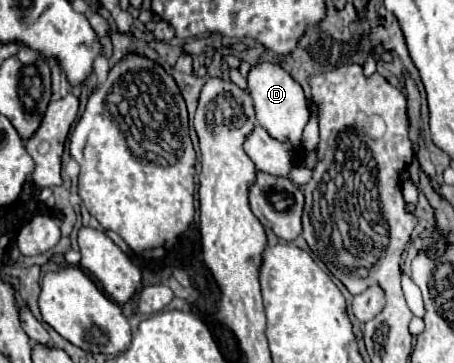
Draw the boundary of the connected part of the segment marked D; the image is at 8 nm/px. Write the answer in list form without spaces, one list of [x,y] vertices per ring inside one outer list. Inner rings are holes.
[[[260,64],[254,66],[248,74],[248,90],[254,100],[258,124],[278,142],[290,146],[296,152],[302,150],[302,130],[310,120],[310,112],[300,84],[278,64]]]

